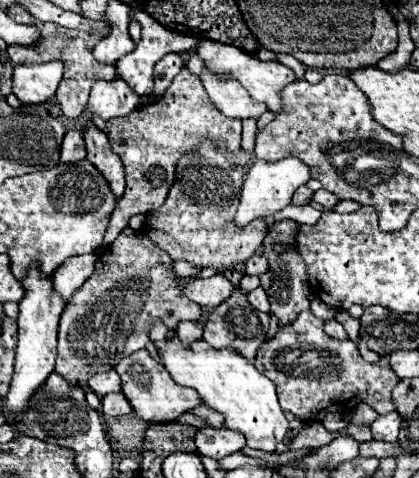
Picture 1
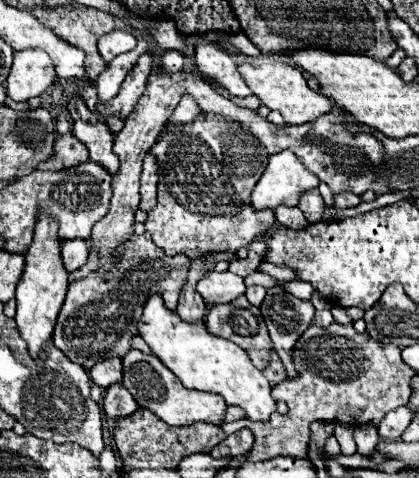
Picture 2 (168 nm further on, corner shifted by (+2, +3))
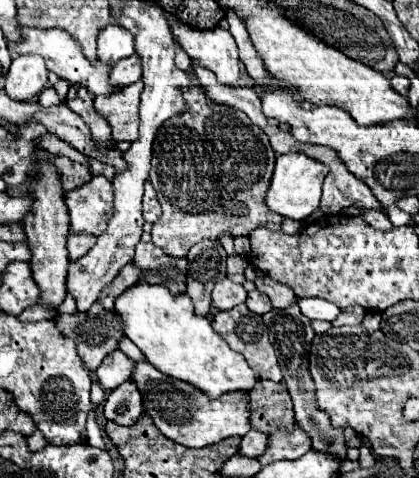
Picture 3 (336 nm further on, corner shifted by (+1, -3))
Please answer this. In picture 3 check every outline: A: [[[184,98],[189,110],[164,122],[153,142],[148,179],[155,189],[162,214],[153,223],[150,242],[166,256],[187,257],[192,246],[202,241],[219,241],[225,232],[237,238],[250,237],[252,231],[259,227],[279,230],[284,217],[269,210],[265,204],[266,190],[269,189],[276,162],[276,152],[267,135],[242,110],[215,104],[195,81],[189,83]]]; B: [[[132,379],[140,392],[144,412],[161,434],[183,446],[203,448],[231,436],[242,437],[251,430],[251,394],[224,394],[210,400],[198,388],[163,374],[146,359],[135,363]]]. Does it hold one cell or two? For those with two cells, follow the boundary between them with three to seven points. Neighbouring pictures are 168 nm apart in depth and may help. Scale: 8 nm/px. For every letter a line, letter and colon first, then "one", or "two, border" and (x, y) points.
A: one
B: one

